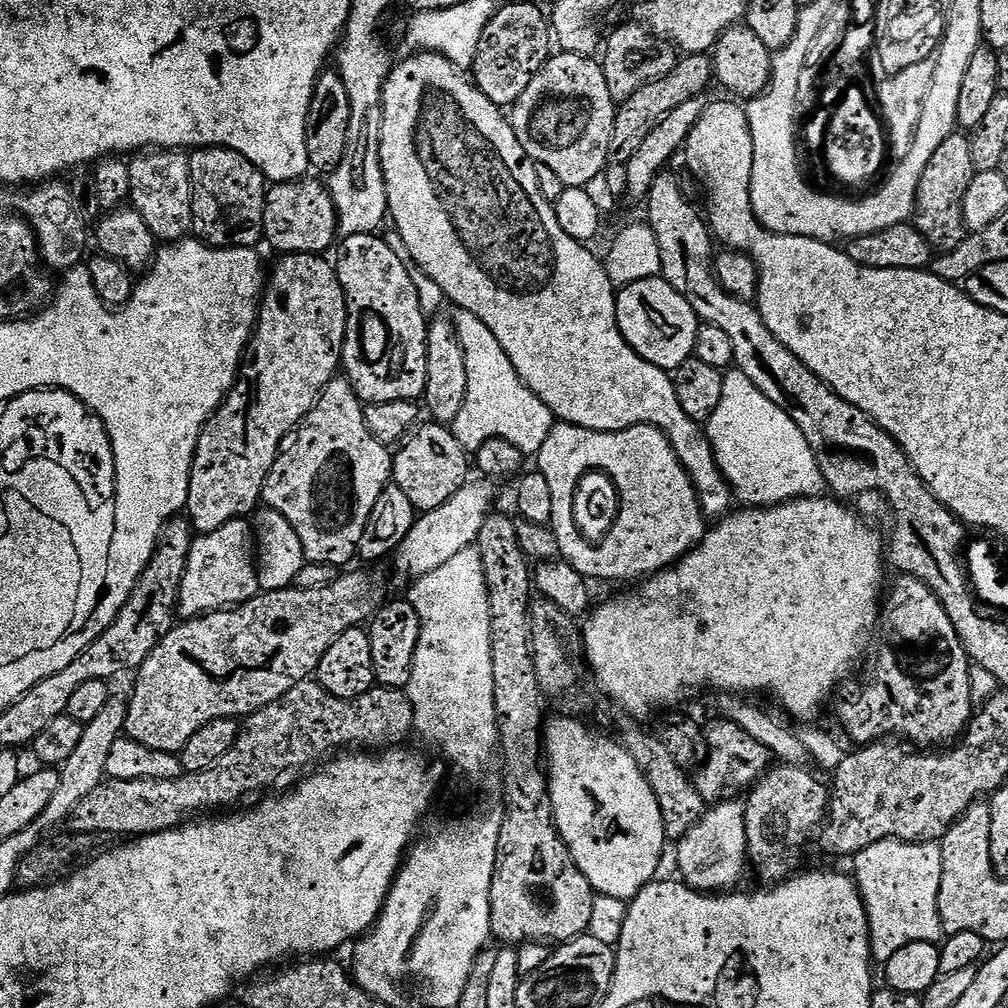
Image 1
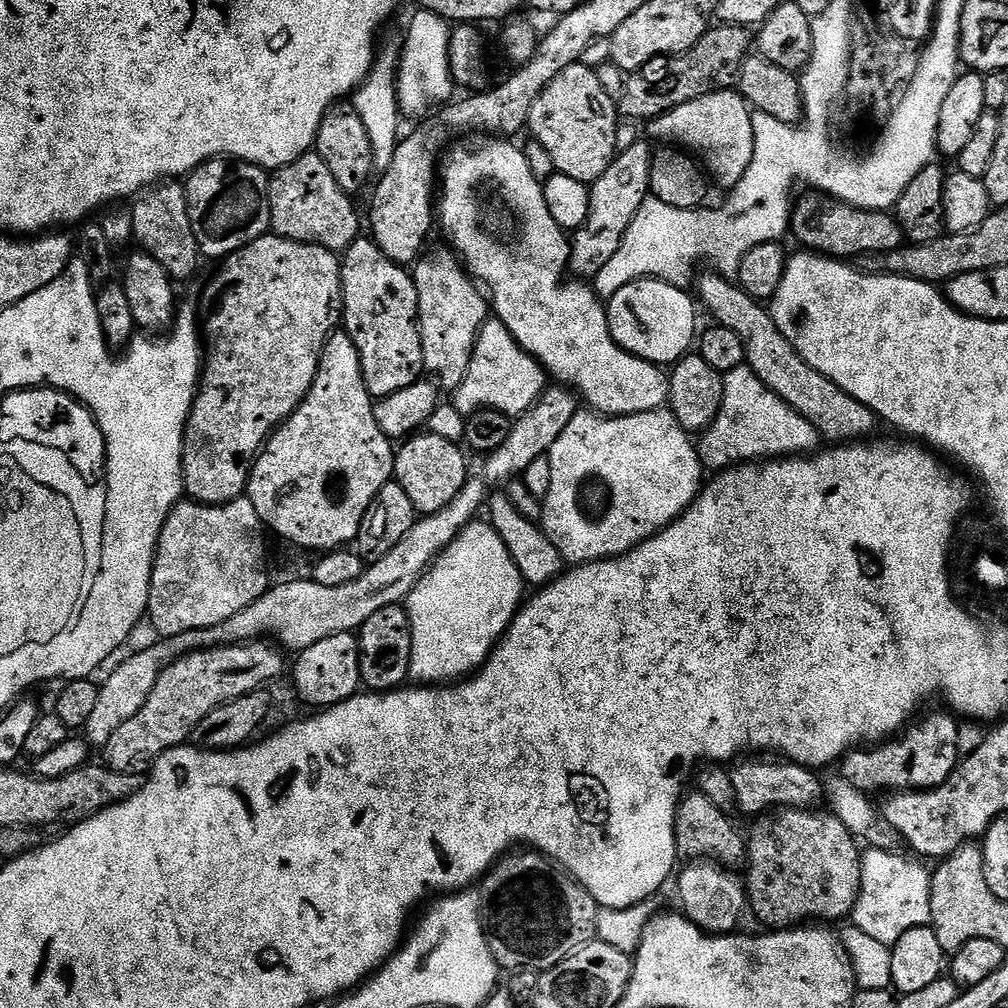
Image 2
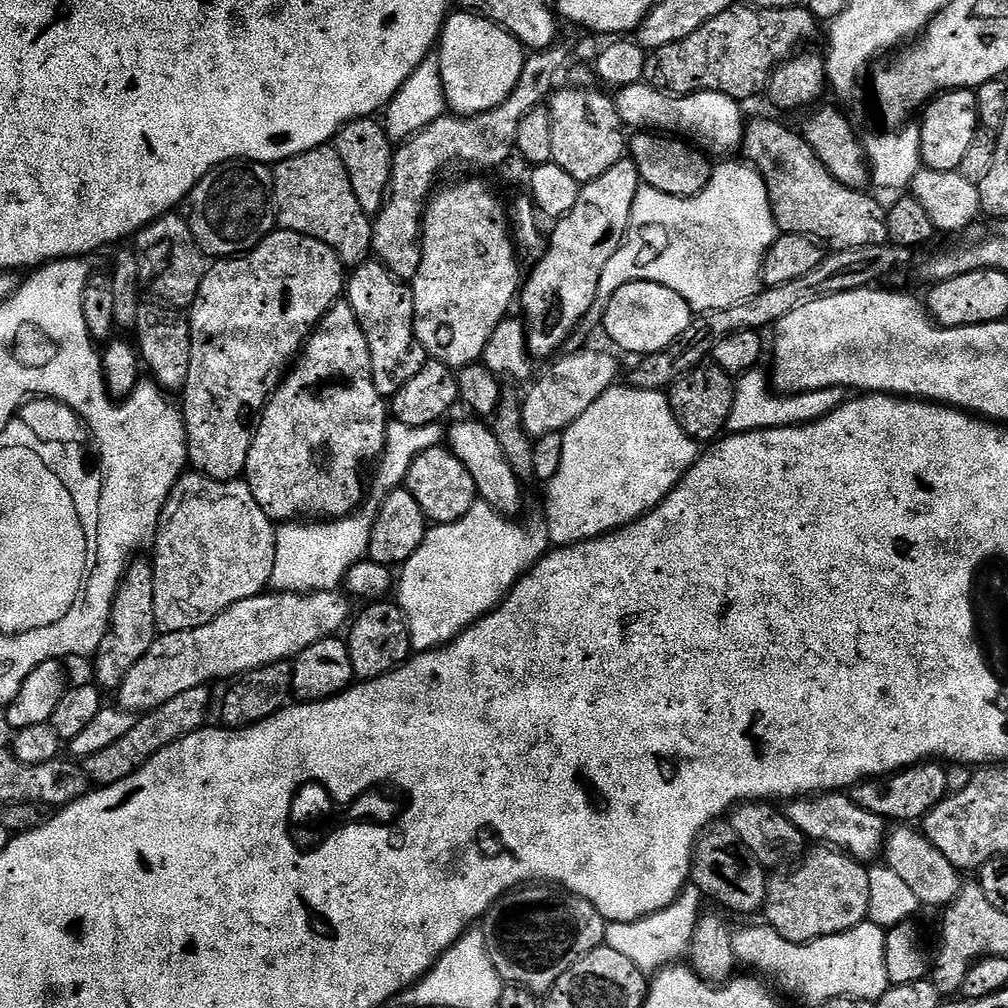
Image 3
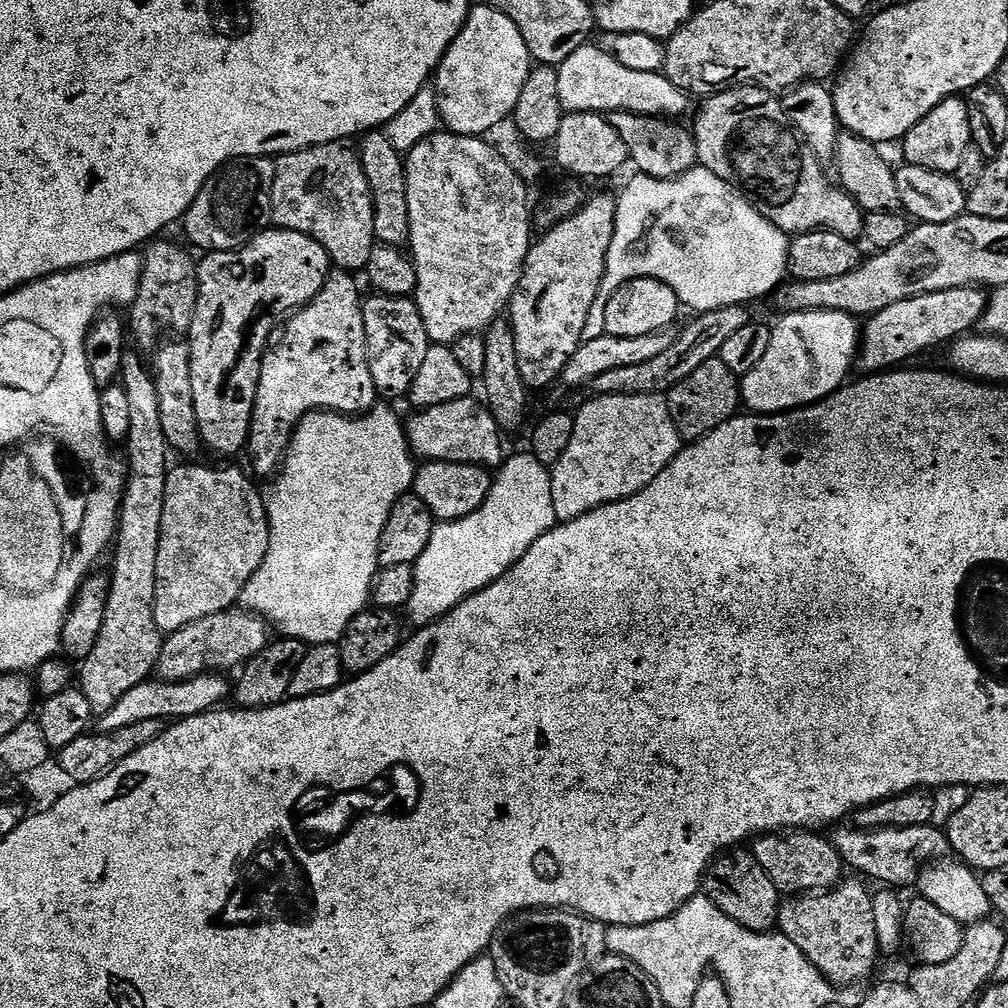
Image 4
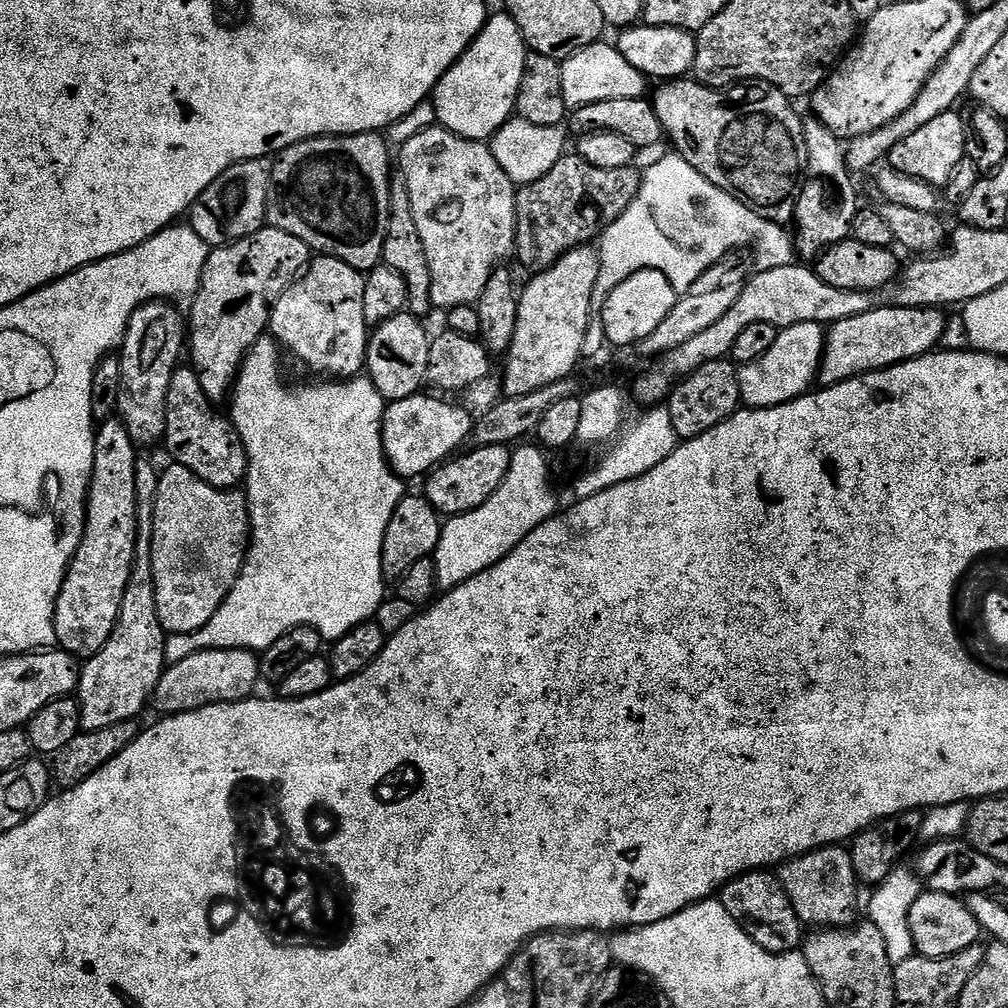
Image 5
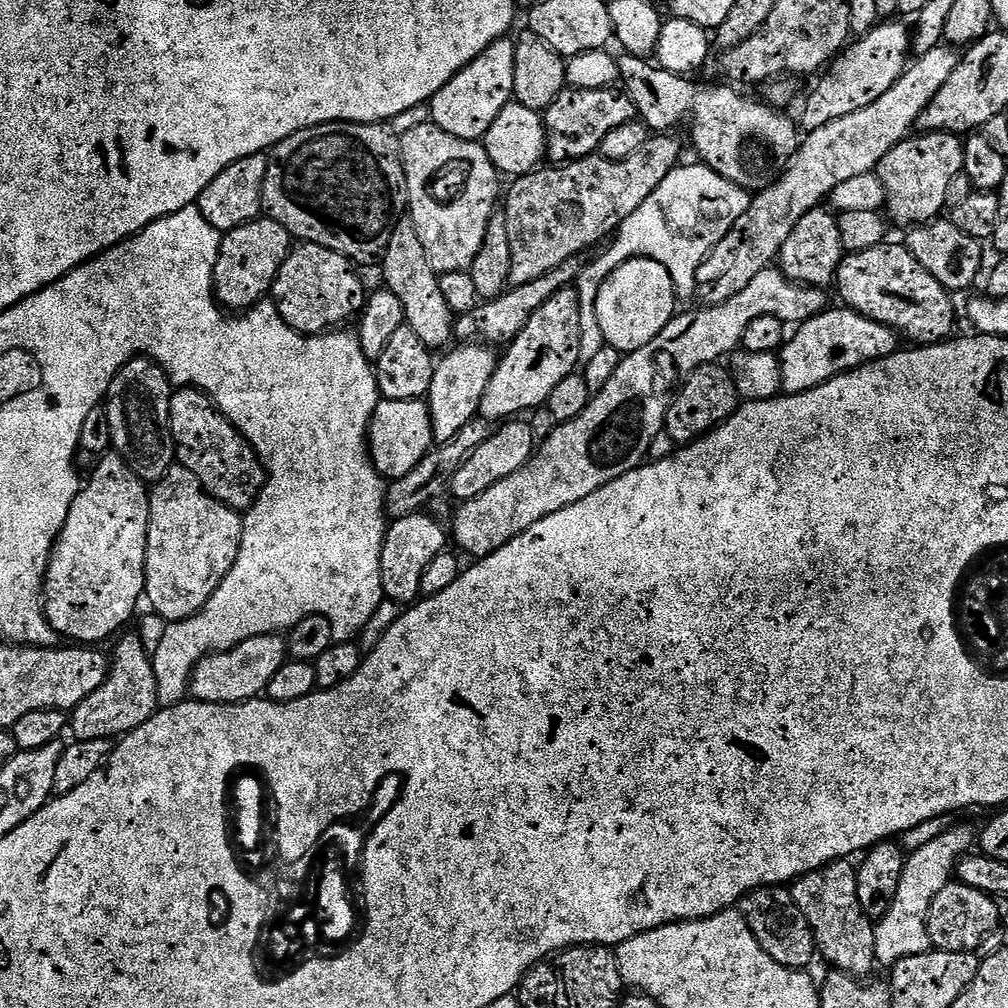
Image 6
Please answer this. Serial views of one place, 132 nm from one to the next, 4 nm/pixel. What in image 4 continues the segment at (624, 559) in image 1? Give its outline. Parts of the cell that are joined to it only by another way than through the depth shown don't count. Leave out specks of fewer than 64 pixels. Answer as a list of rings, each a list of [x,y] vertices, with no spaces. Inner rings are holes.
[[[606,395],[591,397],[575,413],[574,435],[566,454],[551,465],[552,489],[554,490],[554,510],[557,521],[582,518],[595,508],[606,506],[638,494],[678,455],[682,447],[682,437],[670,418],[667,399],[663,395]]]

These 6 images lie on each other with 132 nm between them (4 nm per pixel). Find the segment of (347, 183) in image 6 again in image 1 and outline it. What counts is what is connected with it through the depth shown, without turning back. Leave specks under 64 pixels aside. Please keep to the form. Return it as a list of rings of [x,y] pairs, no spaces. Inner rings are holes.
[[[301,178],[272,184],[267,189],[264,198],[263,239],[266,244],[268,240],[270,247],[277,248],[277,253],[327,253],[327,248],[331,249],[337,243],[339,226],[340,217],[336,214],[336,203],[332,200],[328,185],[323,179]]]

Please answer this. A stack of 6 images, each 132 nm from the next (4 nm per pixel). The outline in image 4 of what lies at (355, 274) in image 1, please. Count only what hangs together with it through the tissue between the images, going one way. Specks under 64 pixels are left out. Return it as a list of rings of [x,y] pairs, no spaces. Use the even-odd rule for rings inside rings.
[[[372,294],[364,300],[364,325],[370,378],[374,378],[376,395],[381,401],[403,401],[418,375],[430,343],[422,314],[415,299],[406,296]]]

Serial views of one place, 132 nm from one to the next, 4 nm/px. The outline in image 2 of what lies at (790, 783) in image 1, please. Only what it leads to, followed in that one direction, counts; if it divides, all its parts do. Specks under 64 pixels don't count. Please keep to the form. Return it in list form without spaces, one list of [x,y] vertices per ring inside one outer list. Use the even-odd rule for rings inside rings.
[[[777,808],[753,824],[756,825],[752,828],[752,837],[749,835],[746,840],[746,900],[750,912],[762,923],[768,924],[764,926],[783,930],[803,925],[807,916],[812,922],[851,917],[862,886],[862,848],[831,810]]]

